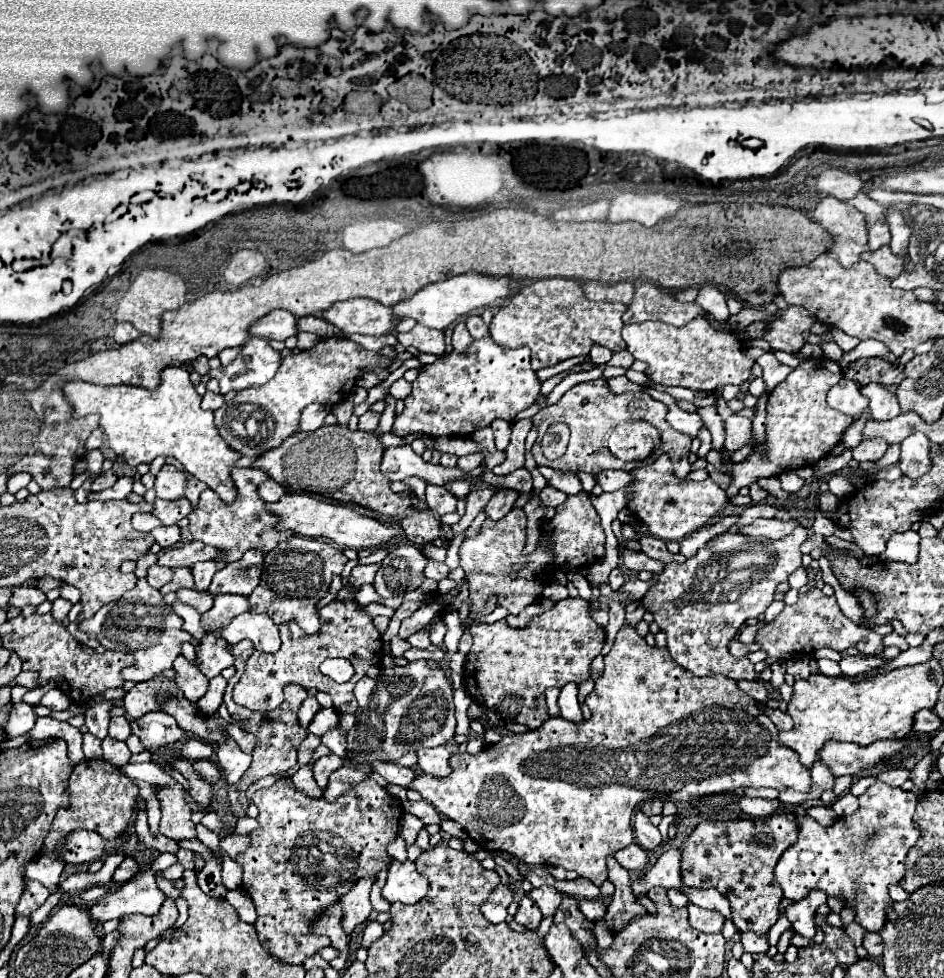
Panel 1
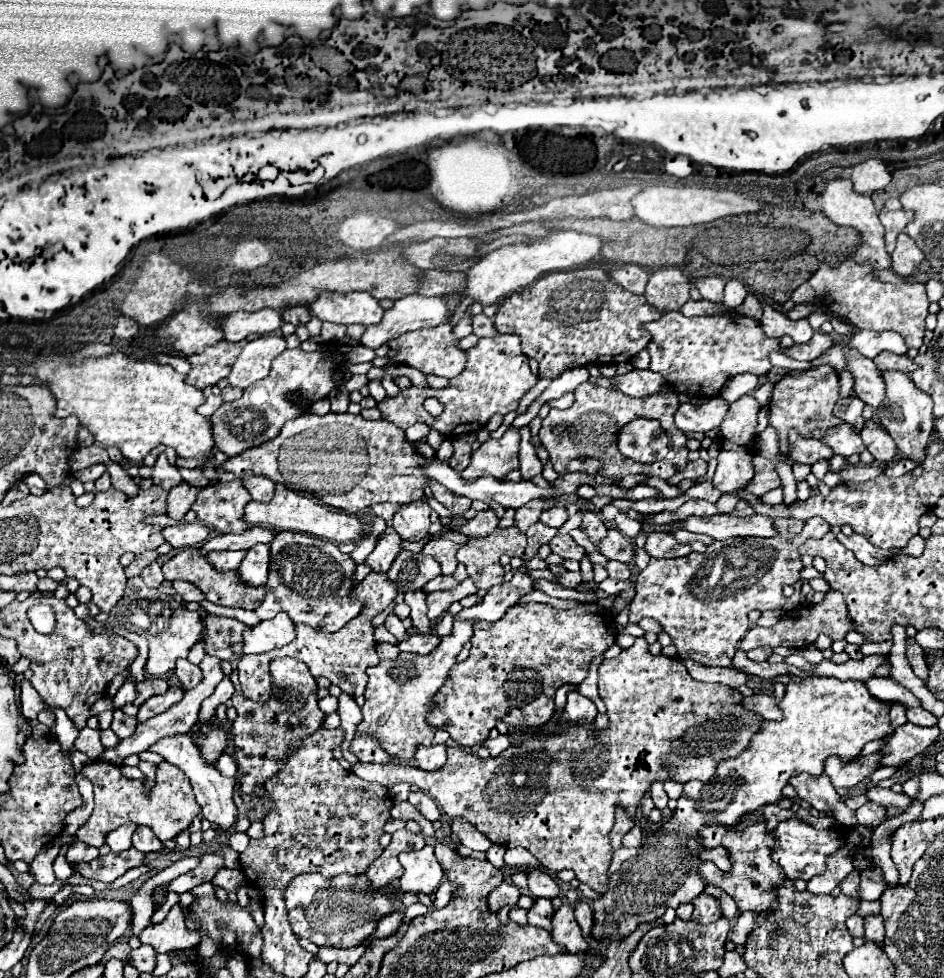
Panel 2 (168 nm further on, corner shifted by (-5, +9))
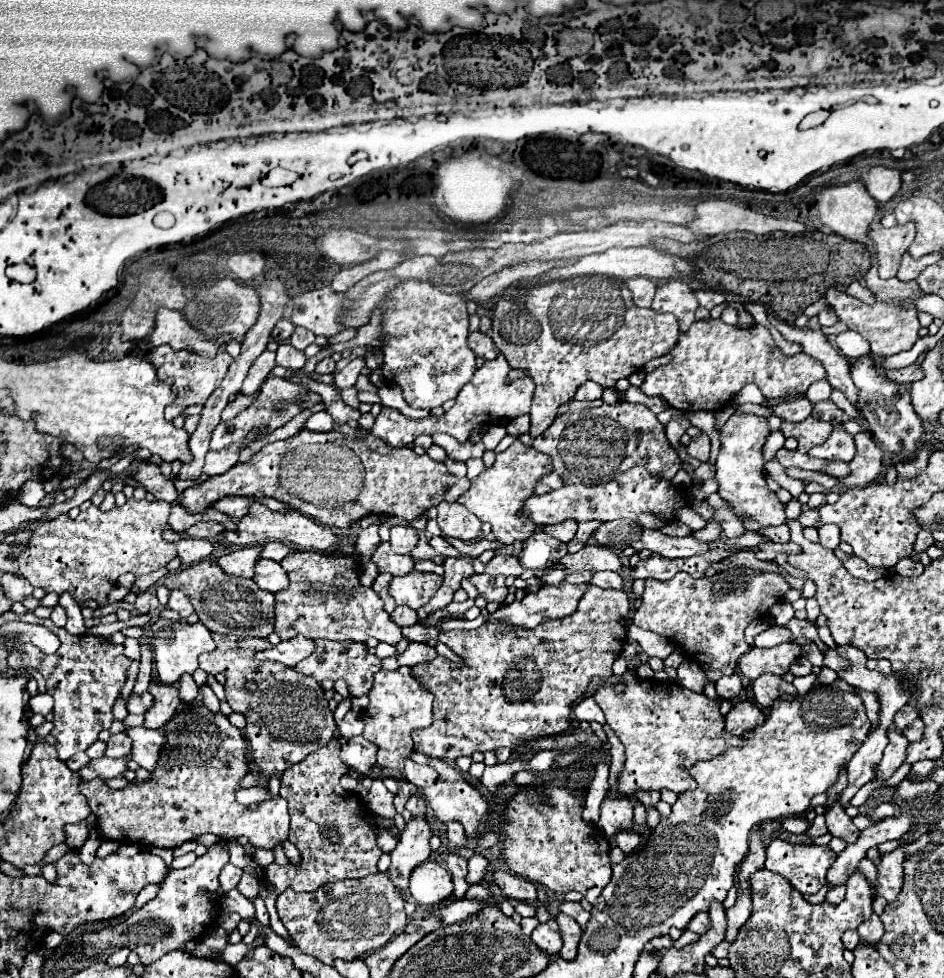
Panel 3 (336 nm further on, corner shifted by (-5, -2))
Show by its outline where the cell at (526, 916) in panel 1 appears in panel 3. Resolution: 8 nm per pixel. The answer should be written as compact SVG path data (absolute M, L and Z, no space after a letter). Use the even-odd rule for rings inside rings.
M550 919L548 923L542 923L534 929L532 933L532 941L548 955L558 955L558 951L562 949L562 935L558 929L556 919Z

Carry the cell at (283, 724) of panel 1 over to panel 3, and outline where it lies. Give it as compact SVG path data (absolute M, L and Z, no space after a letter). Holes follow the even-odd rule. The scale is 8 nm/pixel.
M212 633L212 637L216 641L216 649L212 653L200 655L200 669L212 675L226 675L226 701L248 721L248 725L244 727L244 737L250 743L250 753L264 779L280 777L284 769L300 763L304 757L308 757L308 753L320 749L320 745L328 745L328 741L334 737L336 721L332 711L328 709L328 699L324 697L320 683L294 671L292 667L272 661L256 661L256 652L273 647L267 639L228 639L218 633ZM248 681L256 681L256 693L248 693L244 689Z

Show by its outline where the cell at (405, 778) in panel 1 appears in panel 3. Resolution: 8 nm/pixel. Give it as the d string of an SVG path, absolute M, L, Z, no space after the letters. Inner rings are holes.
M362 735L350 737L350 739L338 737L338 741L340 741L340 747L342 747L340 757L350 769L354 769L362 775L366 775L368 771L374 769L374 765L376 765L376 745L372 745L372 741L364 739Z

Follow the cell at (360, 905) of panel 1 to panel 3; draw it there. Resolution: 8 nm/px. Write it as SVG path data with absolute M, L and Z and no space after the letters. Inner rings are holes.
M412 817L406 823L396 849L390 853L392 865L388 869L392 883L400 891L408 889L408 879L410 879L412 869L416 869L416 865L428 861L428 857L432 853L430 845L428 845L430 837L432 837L432 831L430 831L426 817Z

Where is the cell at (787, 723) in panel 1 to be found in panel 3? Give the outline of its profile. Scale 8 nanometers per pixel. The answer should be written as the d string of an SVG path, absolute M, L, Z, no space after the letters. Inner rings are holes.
M740 701L726 715L726 729L728 729L728 733L742 735L744 731L752 731L754 727L762 725L764 717L766 715L754 703Z

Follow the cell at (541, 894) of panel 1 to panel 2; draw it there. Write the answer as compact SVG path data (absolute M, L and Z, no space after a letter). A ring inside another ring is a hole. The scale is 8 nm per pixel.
M530 870L528 872L528 888L534 898L558 898L562 894L562 888L556 880L552 880L550 874L542 870Z

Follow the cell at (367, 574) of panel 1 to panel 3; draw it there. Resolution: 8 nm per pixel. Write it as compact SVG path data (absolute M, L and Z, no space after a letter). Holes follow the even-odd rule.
M380 543L380 547L372 555L372 561L380 571L386 571L390 575L406 575L414 571L414 559L410 555L396 555L388 551L388 543Z

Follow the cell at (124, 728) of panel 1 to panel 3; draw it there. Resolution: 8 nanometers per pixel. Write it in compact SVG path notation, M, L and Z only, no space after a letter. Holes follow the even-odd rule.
M118 733L118 735L110 737L104 755L112 757L112 759L120 759L130 753L130 747L132 747L132 741L126 737L126 733Z

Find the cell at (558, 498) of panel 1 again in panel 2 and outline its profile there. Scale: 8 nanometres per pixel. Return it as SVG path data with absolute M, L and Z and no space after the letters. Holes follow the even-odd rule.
M540 498L528 502L528 506L522 506L520 510L516 510L516 516L514 516L514 522L516 526L526 532L528 526L532 526L534 522L540 520L540 514L550 506L550 502L540 502Z

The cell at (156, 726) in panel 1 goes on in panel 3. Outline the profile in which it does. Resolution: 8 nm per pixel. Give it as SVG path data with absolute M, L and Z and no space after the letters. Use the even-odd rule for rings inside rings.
M150 681L148 691L154 695L154 705L146 713L144 727L162 729L170 721L170 717L176 713L178 705L180 705L178 689L174 685L162 685L162 683Z

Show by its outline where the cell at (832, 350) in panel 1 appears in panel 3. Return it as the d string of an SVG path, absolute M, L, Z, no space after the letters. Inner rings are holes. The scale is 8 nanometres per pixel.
M706 319L706 321L696 321L692 323L690 331L680 335L680 341L676 343L676 347L670 351L672 361L664 367L658 367L656 371L648 373L644 383L640 385L640 389L646 395L658 395L662 399L668 401L670 407L684 411L684 413L694 413L694 411L718 411L724 405L730 403L730 399L734 395L740 393L740 389L746 383L754 383L758 385L758 389L762 391L762 395L766 399L776 399L776 401L784 401L784 399L796 399L796 397L804 397L806 389L814 383L824 379L824 367L814 361L812 357L804 357L804 353L798 353L794 357L786 357L782 355L782 351L776 347L770 331L762 325L754 325L754 327L732 327L726 325L722 319Z

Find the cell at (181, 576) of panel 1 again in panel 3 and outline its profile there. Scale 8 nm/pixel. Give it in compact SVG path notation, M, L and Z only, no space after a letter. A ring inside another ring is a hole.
M206 559L200 563L194 563L182 571L170 573L164 579L164 585L168 589L180 589L184 591L202 625L206 625L212 633L222 635L236 635L236 637L268 637L274 631L272 625L272 609L274 609L274 595L260 589L254 579L244 577L232 577L216 565L216 561Z

